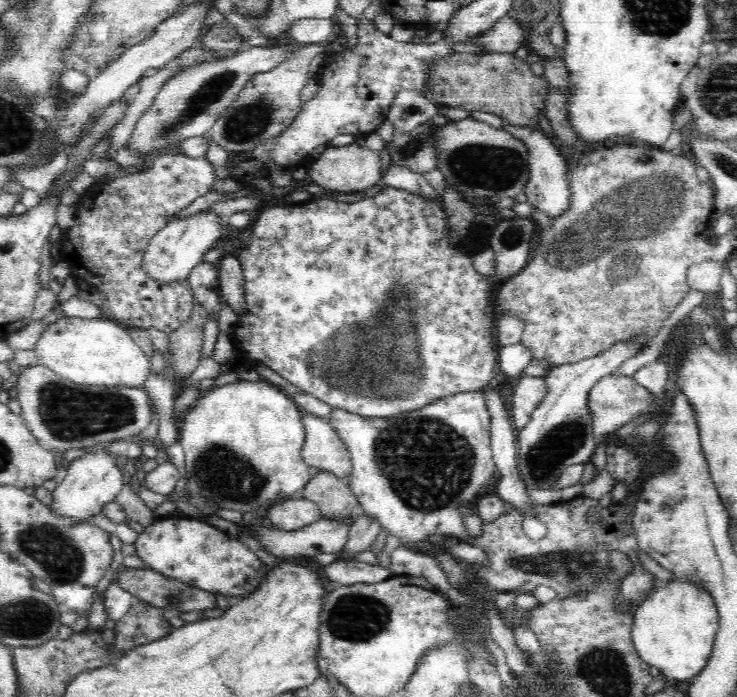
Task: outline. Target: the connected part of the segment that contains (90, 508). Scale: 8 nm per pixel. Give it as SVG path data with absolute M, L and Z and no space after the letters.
M106 450L100 452L88 452L86 456L70 462L66 478L57 483L53 490L52 512L58 516L68 516L72 521L88 521L92 515L102 513L101 508L115 500L122 488L122 474L114 466L116 458L106 454Z

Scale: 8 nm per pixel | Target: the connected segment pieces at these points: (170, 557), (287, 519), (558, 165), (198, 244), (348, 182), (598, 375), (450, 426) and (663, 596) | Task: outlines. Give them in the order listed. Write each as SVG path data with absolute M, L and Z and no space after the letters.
M170 516L157 517L151 525L145 527L144 531L138 535L133 545L136 549L135 554L151 569L161 572L167 577L194 585L196 588L226 596L248 595L254 592L265 567L264 562L254 553L254 550L248 549L238 539L230 538L229 532L222 532L204 520L190 517L182 519L175 519Z
M304 497L272 504L265 515L276 529L282 530L298 530L324 518L319 506Z
M509 122L504 126L504 131L520 140L527 148L530 179L523 193L528 197L528 203L534 208L546 212L548 216L562 216L568 212L571 163L560 156L557 142L544 135L544 132L536 125L512 126L512 123Z
M208 210L194 214L183 220L168 222L150 240L148 248L145 248L144 258L141 259L143 271L155 282L172 283L184 279L190 271L202 263L203 256L214 249L216 242L222 236L222 223L227 222Z
M353 142L345 146L327 146L308 171L314 184L330 192L347 194L365 191L376 184L381 184L383 178L381 164L380 152Z
M636 336L636 339L628 342L617 343L598 356L574 364L560 364L548 376L544 376L547 384L546 396L534 409L529 422L519 430L517 438L518 469L526 488L534 486L542 490L558 489L557 480L566 467L593 460L599 440L592 431L591 420L594 416L590 415L588 409L588 392L598 380L612 375L623 362L640 352L642 346L644 340Z
M483 391L438 397L422 408L387 417L368 417L333 407L329 419L349 449L353 470L348 481L358 499L358 511L378 520L380 529L388 531L387 536L400 539L400 546L430 540L434 534L460 532L464 524L458 508L480 496L497 470L491 449L491 416Z
M674 578L672 582L658 584L636 608L631 638L639 656L659 669L666 679L690 681L710 660L719 622L716 603L710 593L698 590L696 584Z

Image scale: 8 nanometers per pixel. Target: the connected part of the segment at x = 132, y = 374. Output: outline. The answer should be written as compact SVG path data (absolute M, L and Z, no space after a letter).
M63 316L58 321L51 322L45 332L36 341L35 355L40 364L54 371L56 374L76 381L78 384L111 387L112 385L128 385L128 387L142 387L145 378L150 374L150 356L144 352L130 337L127 327L106 317L100 318L71 318Z

